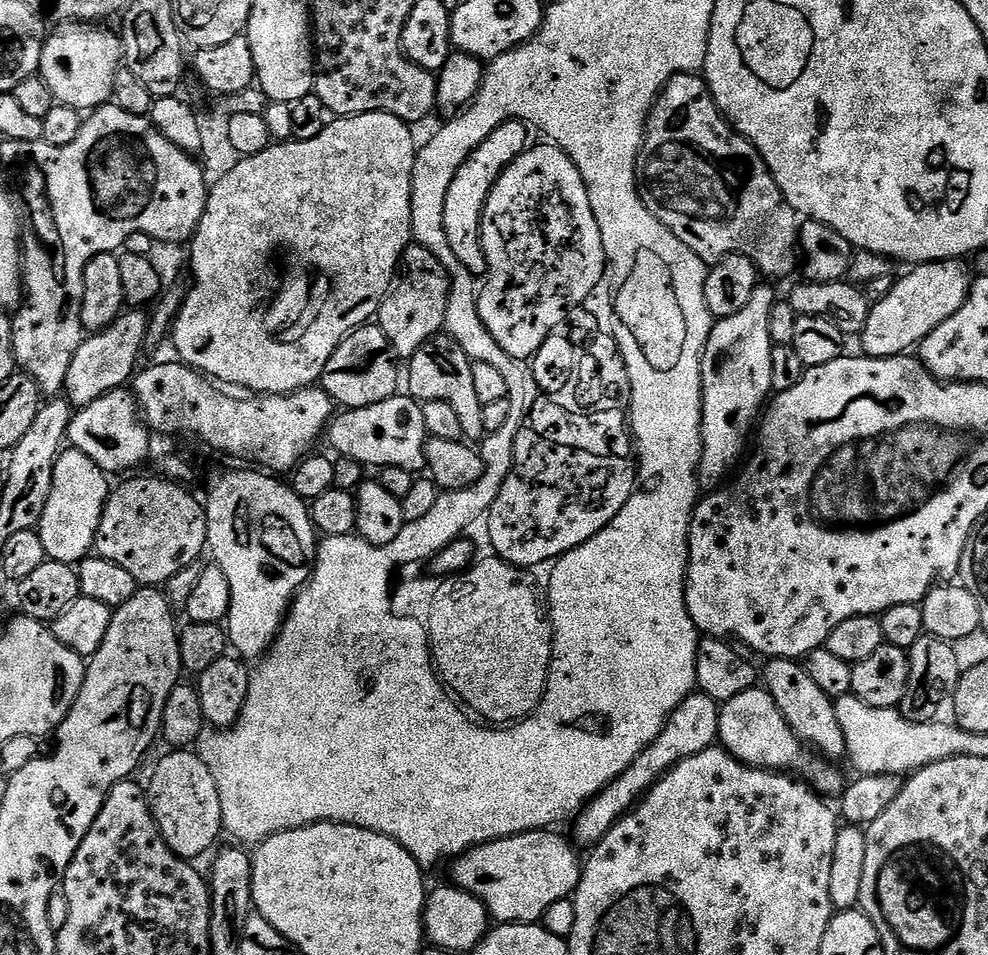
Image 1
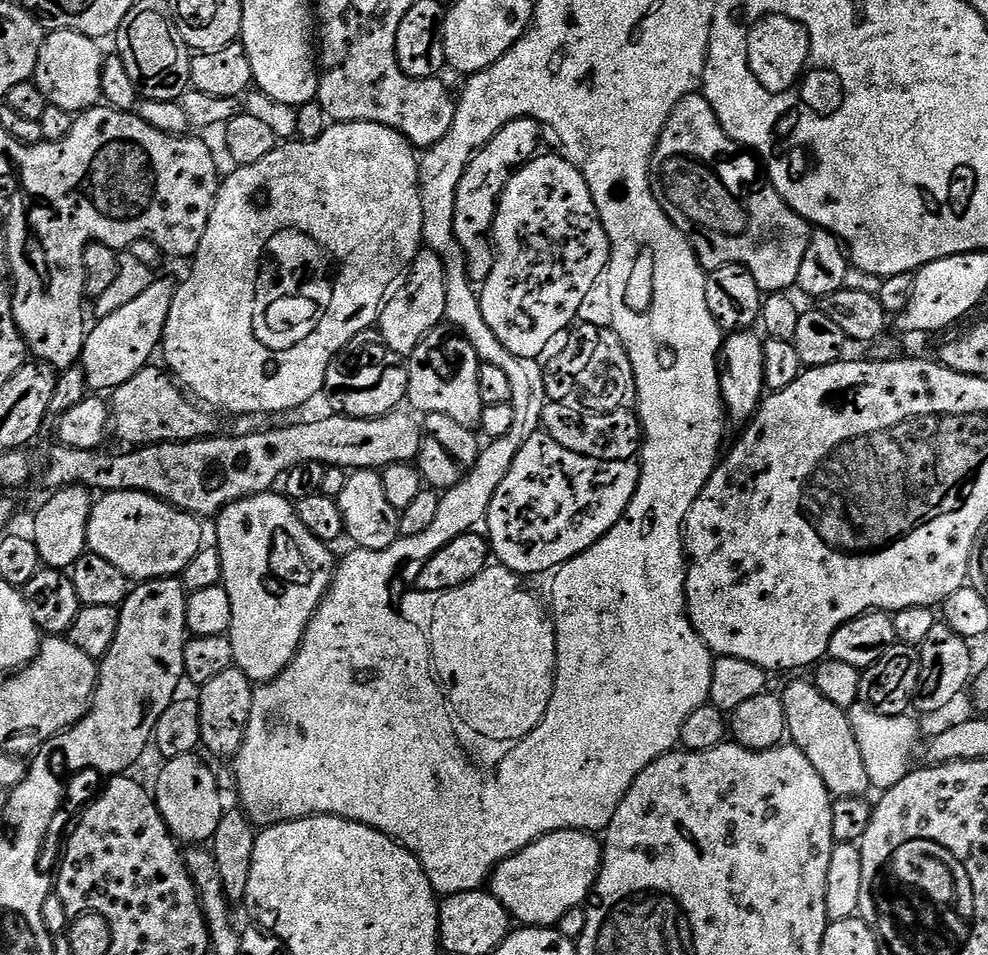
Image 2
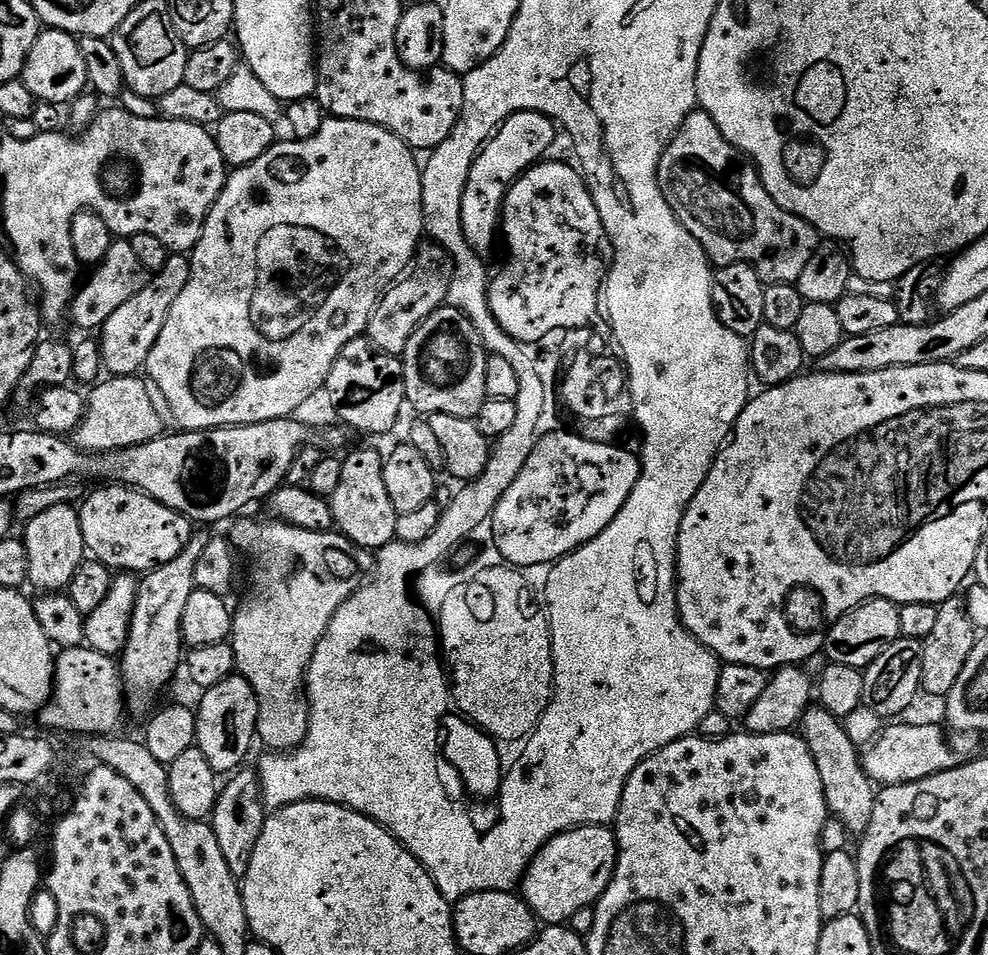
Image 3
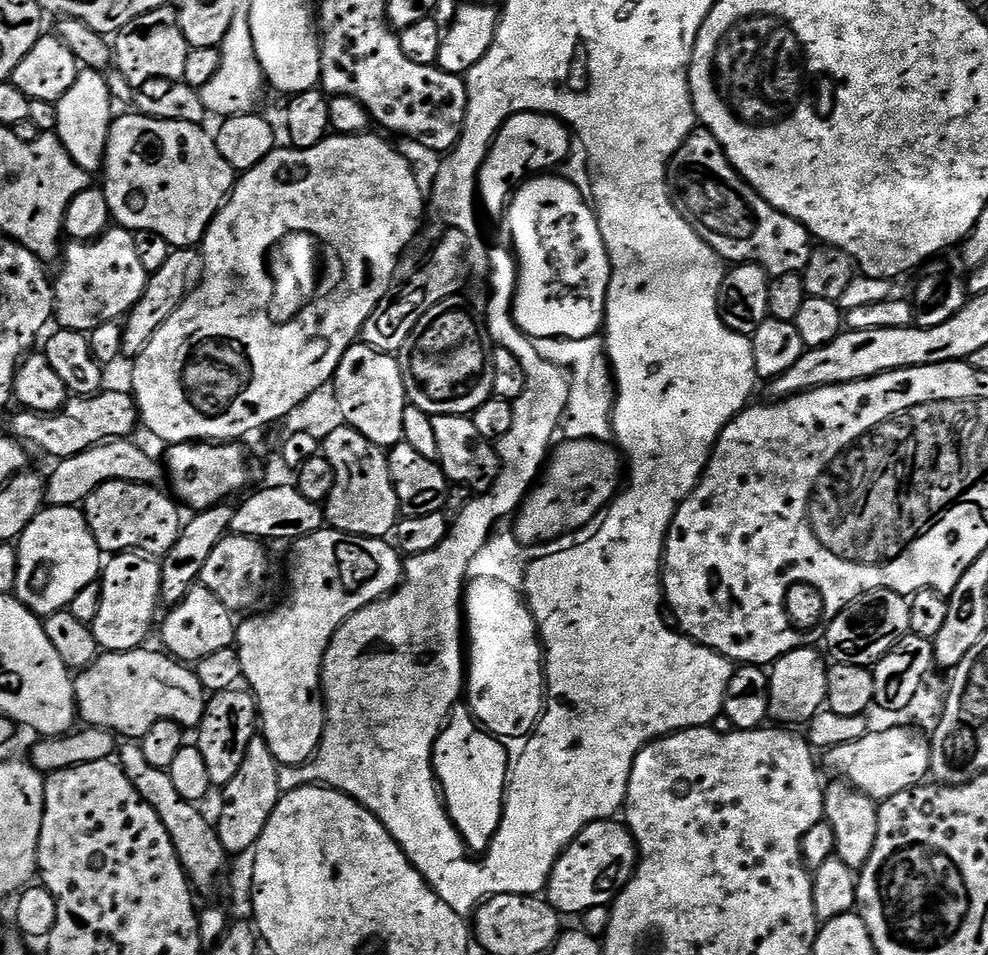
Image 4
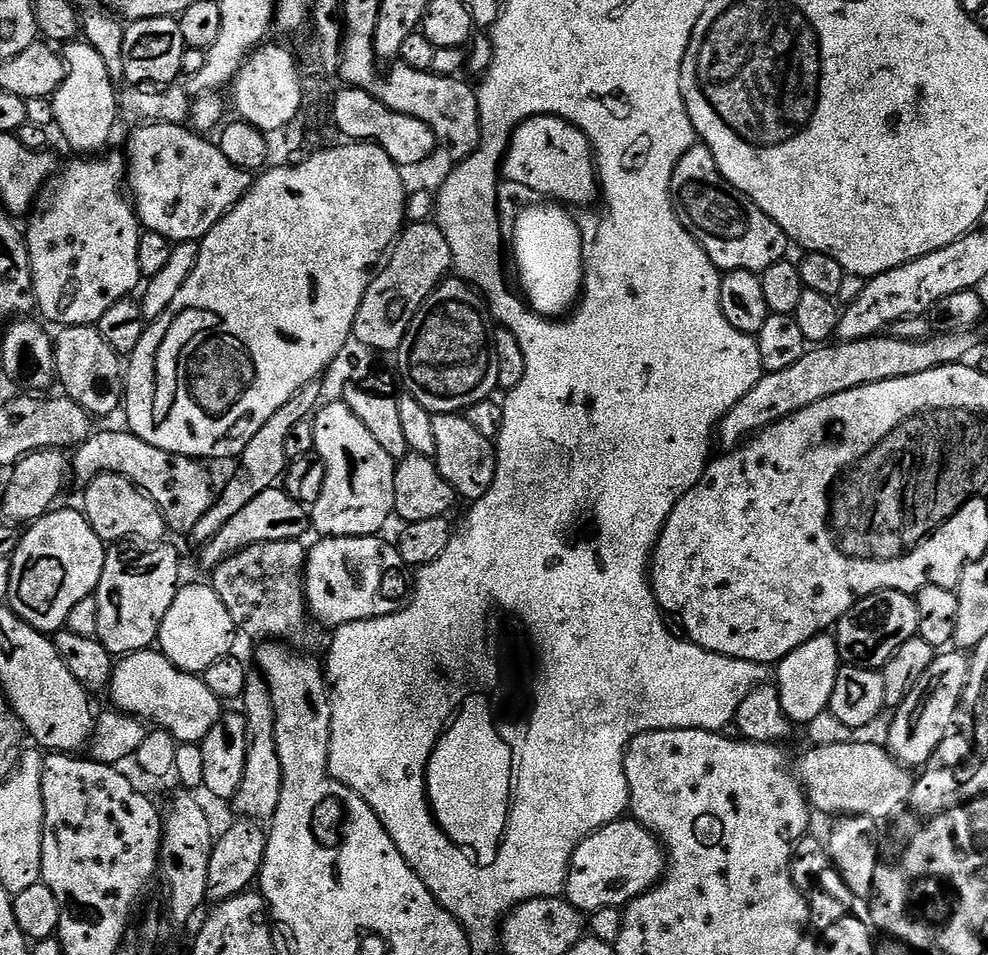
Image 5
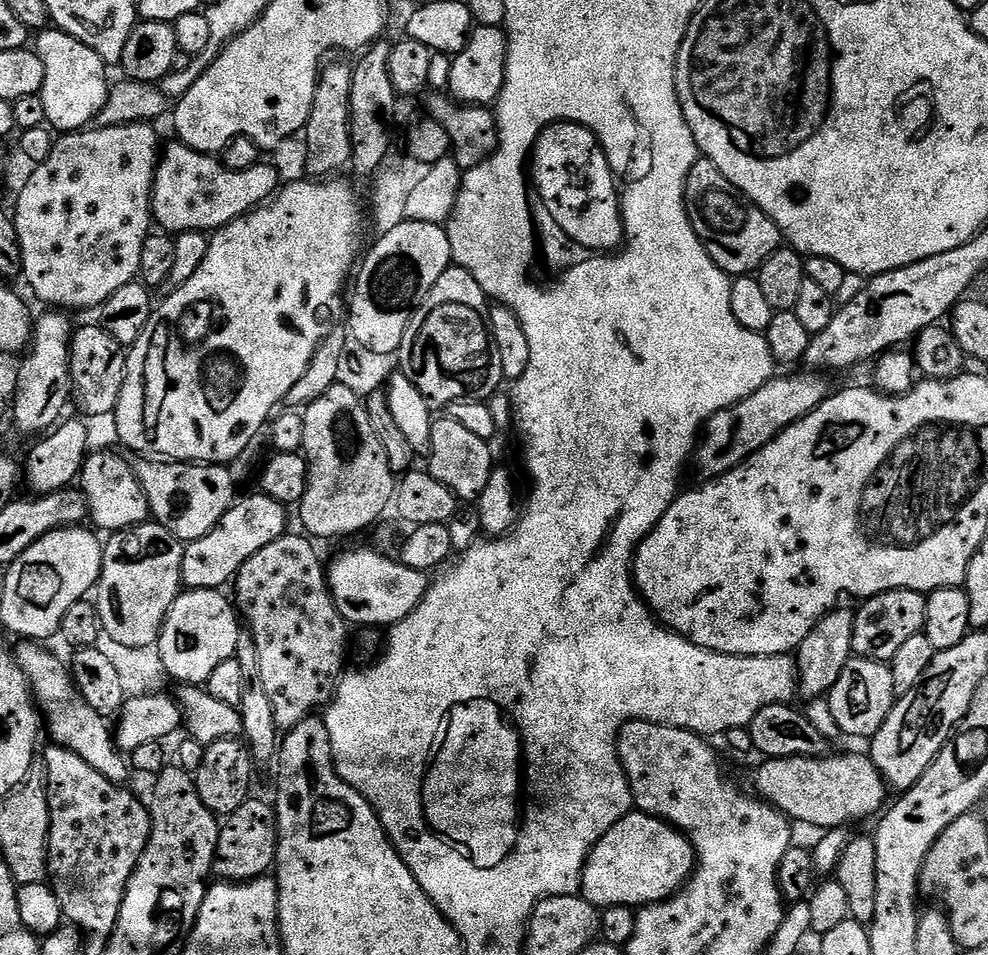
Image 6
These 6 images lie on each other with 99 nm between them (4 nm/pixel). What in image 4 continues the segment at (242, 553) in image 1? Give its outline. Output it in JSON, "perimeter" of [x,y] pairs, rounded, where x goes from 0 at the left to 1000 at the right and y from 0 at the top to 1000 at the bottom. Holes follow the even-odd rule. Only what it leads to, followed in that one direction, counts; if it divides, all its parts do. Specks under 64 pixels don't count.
{"perimeter":[[[329,551],[322,554],[318,559],[307,561],[305,565],[299,566],[296,574],[296,596],[291,599],[291,629],[280,635],[276,641],[267,641],[264,645],[252,644],[252,649],[244,648],[239,659],[240,671],[237,675],[241,689],[245,693],[245,712],[253,721],[255,730],[259,733],[259,745],[261,747],[261,762],[268,777],[273,781],[273,790],[277,790],[279,799],[284,802],[303,802],[311,800],[320,790],[324,781],[324,775],[328,771],[328,721],[324,719],[324,703],[328,696],[328,686],[338,668],[338,664],[362,639],[374,635],[381,628],[387,628],[394,620],[401,619],[405,614],[409,601],[409,586],[406,579],[392,564],[380,561],[356,561],[353,557],[343,557],[340,553]]]}

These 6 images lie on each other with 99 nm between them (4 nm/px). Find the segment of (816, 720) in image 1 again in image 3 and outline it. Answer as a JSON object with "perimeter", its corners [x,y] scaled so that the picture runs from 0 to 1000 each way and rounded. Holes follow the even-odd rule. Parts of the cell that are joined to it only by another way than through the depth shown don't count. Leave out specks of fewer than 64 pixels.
{"perimeter":[[[819,739],[814,746],[812,770],[824,794],[824,802],[828,802],[828,810],[832,810],[839,851],[850,859],[854,868],[863,876],[873,876],[883,860],[889,829],[884,817],[874,809],[871,784],[860,777],[860,769],[856,769],[851,751],[840,748],[829,739]]]}

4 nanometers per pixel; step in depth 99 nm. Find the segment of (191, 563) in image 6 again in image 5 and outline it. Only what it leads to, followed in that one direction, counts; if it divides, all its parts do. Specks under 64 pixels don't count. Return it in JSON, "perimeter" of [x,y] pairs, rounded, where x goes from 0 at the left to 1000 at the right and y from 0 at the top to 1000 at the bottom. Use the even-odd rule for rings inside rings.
{"perimeter":[[[286,510],[265,513],[257,526],[251,527],[242,538],[237,538],[221,559],[201,575],[202,586],[211,597],[219,594],[237,579],[244,578],[249,572],[257,572],[265,568],[281,568],[282,565],[304,565],[308,556],[314,553],[314,536],[309,529],[298,526]]]}

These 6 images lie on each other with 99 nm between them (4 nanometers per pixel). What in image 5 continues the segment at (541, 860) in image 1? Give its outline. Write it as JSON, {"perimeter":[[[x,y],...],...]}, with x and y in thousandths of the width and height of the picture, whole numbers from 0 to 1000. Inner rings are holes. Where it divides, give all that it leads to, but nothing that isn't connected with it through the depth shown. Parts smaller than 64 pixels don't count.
{"perimeter":[[[629,857],[611,863],[583,887],[575,904],[570,937],[588,957],[610,951],[631,952],[642,940],[657,934],[672,916],[674,897],[667,880],[645,859]]]}

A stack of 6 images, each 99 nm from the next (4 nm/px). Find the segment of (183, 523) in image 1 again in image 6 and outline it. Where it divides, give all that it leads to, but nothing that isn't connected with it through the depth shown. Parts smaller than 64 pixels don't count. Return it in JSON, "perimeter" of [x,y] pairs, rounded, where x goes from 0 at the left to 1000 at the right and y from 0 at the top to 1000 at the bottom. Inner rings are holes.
{"perimeter":[[[94,472],[85,481],[79,499],[79,511],[89,527],[92,548],[97,548],[96,552],[102,558],[126,557],[130,553],[139,553],[151,543],[150,523],[140,505],[135,487],[130,487],[123,479],[116,477],[113,473]]]}

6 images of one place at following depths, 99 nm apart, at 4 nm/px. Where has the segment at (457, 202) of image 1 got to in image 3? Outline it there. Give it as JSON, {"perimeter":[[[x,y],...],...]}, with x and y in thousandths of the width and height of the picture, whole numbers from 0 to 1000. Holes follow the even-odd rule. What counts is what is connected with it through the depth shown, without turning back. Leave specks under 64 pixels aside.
{"perimeter":[[[518,113],[510,126],[502,126],[502,134],[498,134],[498,138],[486,147],[486,155],[478,159],[478,172],[474,172],[474,184],[470,184],[472,199],[468,203],[468,241],[474,250],[474,259],[481,262],[483,268],[493,269],[493,264],[502,255],[502,246],[507,246],[510,209],[523,188],[533,186],[537,179],[568,173],[579,175],[588,184],[595,180],[595,172],[591,172],[591,163],[587,163],[587,151],[583,151],[583,142],[579,142],[579,134],[575,134],[571,126],[556,126],[551,113]]]}

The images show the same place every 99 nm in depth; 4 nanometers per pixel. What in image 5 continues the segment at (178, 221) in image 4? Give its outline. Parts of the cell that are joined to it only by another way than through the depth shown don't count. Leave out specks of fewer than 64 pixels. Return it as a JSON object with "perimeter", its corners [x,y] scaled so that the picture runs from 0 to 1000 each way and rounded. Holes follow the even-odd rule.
{"perimeter":[[[143,130],[135,135],[134,143],[130,147],[130,155],[128,154],[128,197],[129,200],[134,200],[133,208],[136,210],[138,226],[149,242],[164,245],[169,251],[175,253],[201,253],[250,203],[251,198],[255,195],[256,181],[248,180],[247,177],[237,174],[237,170],[233,170],[233,165],[229,165],[229,161],[225,161],[222,150],[215,148],[214,151],[211,148],[214,146],[210,141],[203,140],[193,133],[186,130]]]}

